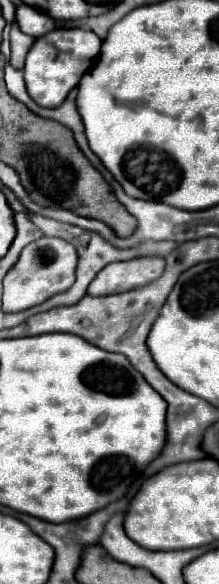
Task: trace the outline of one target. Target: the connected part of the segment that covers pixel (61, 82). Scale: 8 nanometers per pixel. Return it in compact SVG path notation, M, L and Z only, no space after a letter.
M58 28L52 30L50 34L44 34L42 38L36 38L26 56L26 68L24 68L26 88L32 100L48 108L62 104L68 92L80 82L82 74L94 64L100 46L102 40L92 30L82 30L82 28L70 28L70 30Z

